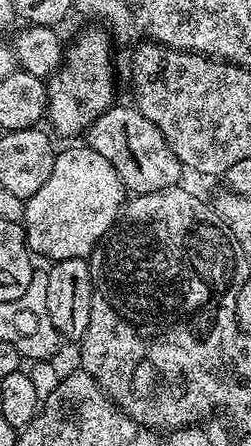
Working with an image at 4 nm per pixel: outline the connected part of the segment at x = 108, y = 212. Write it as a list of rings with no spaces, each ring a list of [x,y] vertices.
[[[88,147],[65,149],[62,153],[60,150],[53,158],[53,170],[47,183],[43,183],[43,187],[39,187],[39,191],[35,191],[35,195],[31,195],[24,202],[25,243],[38,258],[50,257],[48,260],[53,263],[76,257],[88,258],[106,234],[118,224],[126,197],[127,190],[122,185],[115,167],[111,167],[111,163],[103,159],[99,151]]]

